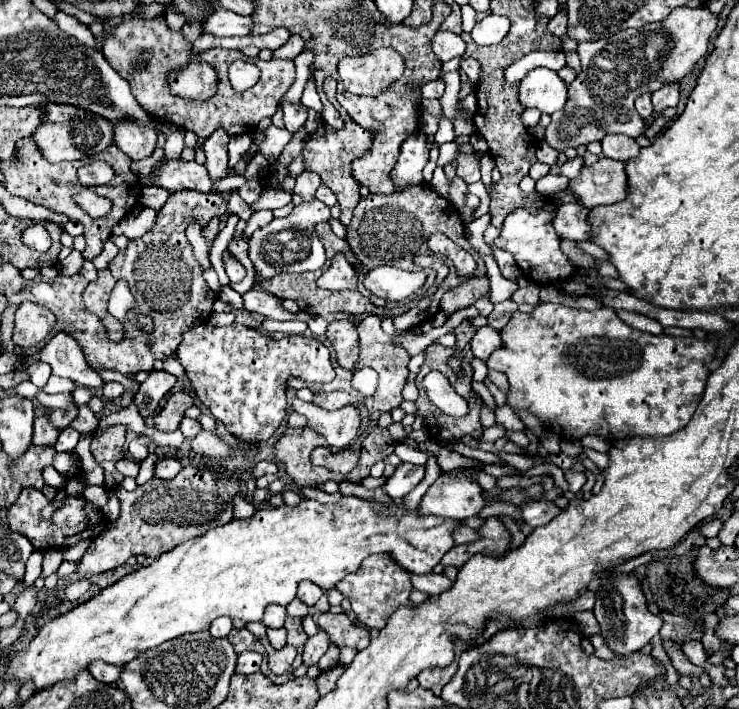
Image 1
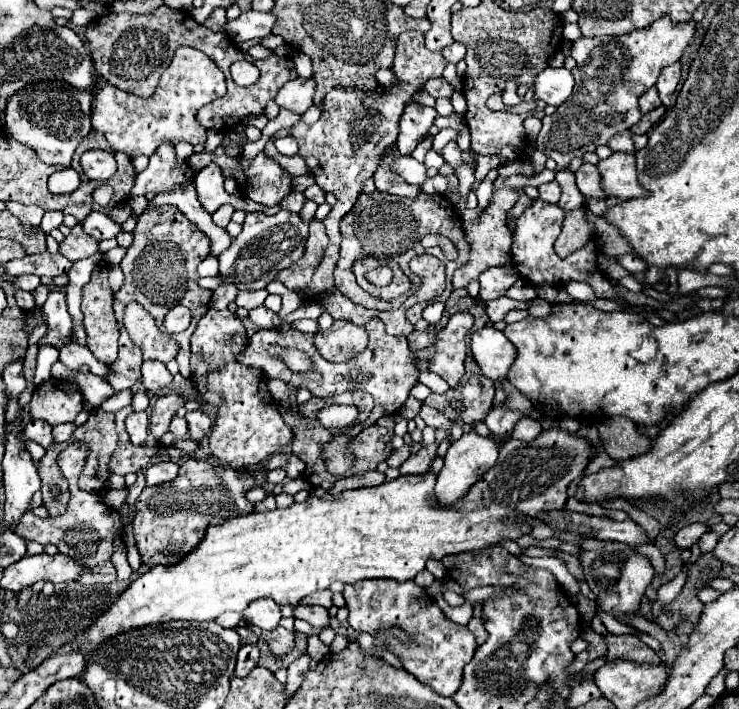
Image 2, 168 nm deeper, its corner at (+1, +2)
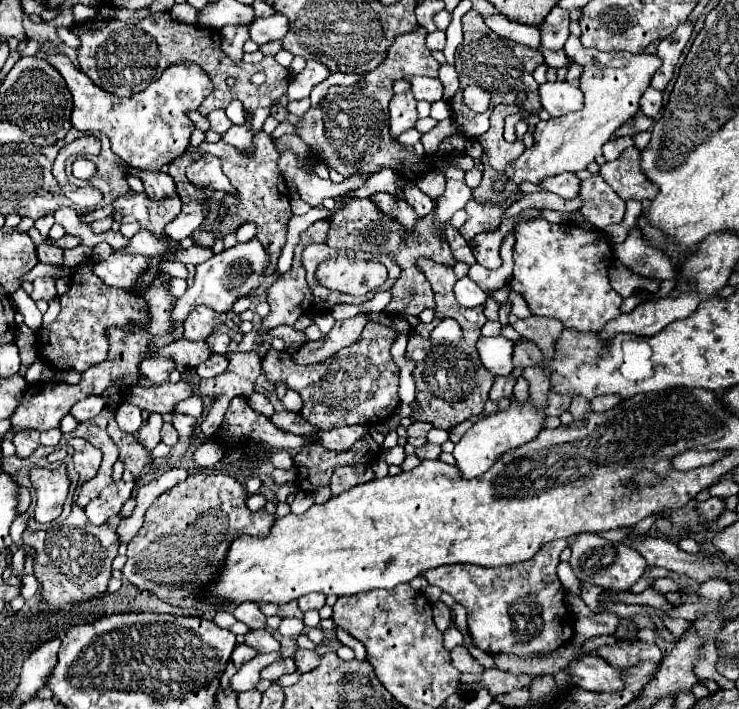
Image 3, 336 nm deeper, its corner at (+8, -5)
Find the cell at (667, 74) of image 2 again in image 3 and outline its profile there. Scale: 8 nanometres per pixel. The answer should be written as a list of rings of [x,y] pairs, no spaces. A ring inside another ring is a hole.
[[[688,20],[684,24],[680,24],[676,28],[676,32],[672,32],[668,38],[664,38],[660,44],[658,44],[658,56],[662,60],[662,66],[660,70],[654,74],[652,78],[652,88],[656,90],[664,90],[666,84],[670,82],[672,74],[674,74],[674,68],[678,64],[678,58],[686,46],[686,42],[690,40],[690,34],[692,34],[692,28],[694,24]]]

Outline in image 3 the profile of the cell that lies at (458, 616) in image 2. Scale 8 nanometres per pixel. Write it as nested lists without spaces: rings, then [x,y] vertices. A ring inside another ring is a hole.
[[[452,617],[451,625],[443,633],[443,643],[449,651],[463,644],[463,636],[454,625],[454,617]]]

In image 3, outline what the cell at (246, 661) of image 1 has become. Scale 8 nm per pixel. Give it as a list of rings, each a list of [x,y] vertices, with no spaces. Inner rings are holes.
[[[238,644],[238,646],[234,648],[230,660],[228,660],[228,666],[226,666],[226,670],[224,670],[224,676],[220,678],[220,688],[228,688],[228,680],[230,680],[248,660],[252,660],[256,654],[258,654],[256,648],[252,648],[252,646],[248,646],[248,644]]]

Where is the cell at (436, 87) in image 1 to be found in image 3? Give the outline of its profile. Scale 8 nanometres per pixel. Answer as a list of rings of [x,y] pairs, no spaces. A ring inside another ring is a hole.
[[[414,76],[410,80],[412,84],[412,94],[416,100],[426,100],[426,102],[436,102],[442,100],[442,84],[438,78],[420,78]]]

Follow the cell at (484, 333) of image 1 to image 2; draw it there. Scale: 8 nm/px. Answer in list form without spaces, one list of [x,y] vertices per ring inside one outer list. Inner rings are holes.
[[[483,327],[471,335],[471,353],[481,373],[500,383],[492,403],[493,406],[500,405],[505,399],[502,380],[511,361],[515,361],[515,345],[511,345],[511,341],[507,341],[507,337],[495,327]]]

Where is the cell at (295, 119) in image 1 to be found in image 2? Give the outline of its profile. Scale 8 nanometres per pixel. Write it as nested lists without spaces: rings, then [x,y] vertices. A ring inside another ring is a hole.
[[[296,78],[283,85],[283,89],[277,93],[275,103],[281,109],[295,111],[303,115],[313,105],[313,93],[315,93],[315,81],[313,79]]]

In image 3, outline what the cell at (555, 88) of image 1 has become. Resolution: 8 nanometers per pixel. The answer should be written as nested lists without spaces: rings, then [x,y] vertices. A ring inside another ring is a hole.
[[[544,82],[540,86],[540,100],[542,100],[542,108],[550,116],[576,112],[584,106],[582,90],[570,82]]]

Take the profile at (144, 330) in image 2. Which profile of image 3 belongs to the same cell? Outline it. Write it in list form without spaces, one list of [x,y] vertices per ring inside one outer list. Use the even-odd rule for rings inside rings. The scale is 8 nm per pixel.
[[[178,340],[172,342],[168,346],[164,346],[160,352],[156,352],[158,356],[168,356],[172,358],[178,366],[186,366],[186,368],[196,368],[198,364],[202,364],[204,360],[210,358],[210,348],[204,340],[192,342],[192,340]]]

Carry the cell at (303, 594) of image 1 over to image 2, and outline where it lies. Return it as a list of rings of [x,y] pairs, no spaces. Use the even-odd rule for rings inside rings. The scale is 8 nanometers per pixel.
[[[326,589],[316,592],[314,595],[309,597],[303,598],[301,601],[299,601],[299,603],[301,603],[301,605],[321,605],[329,609],[333,605],[332,595],[333,593],[329,589]]]

